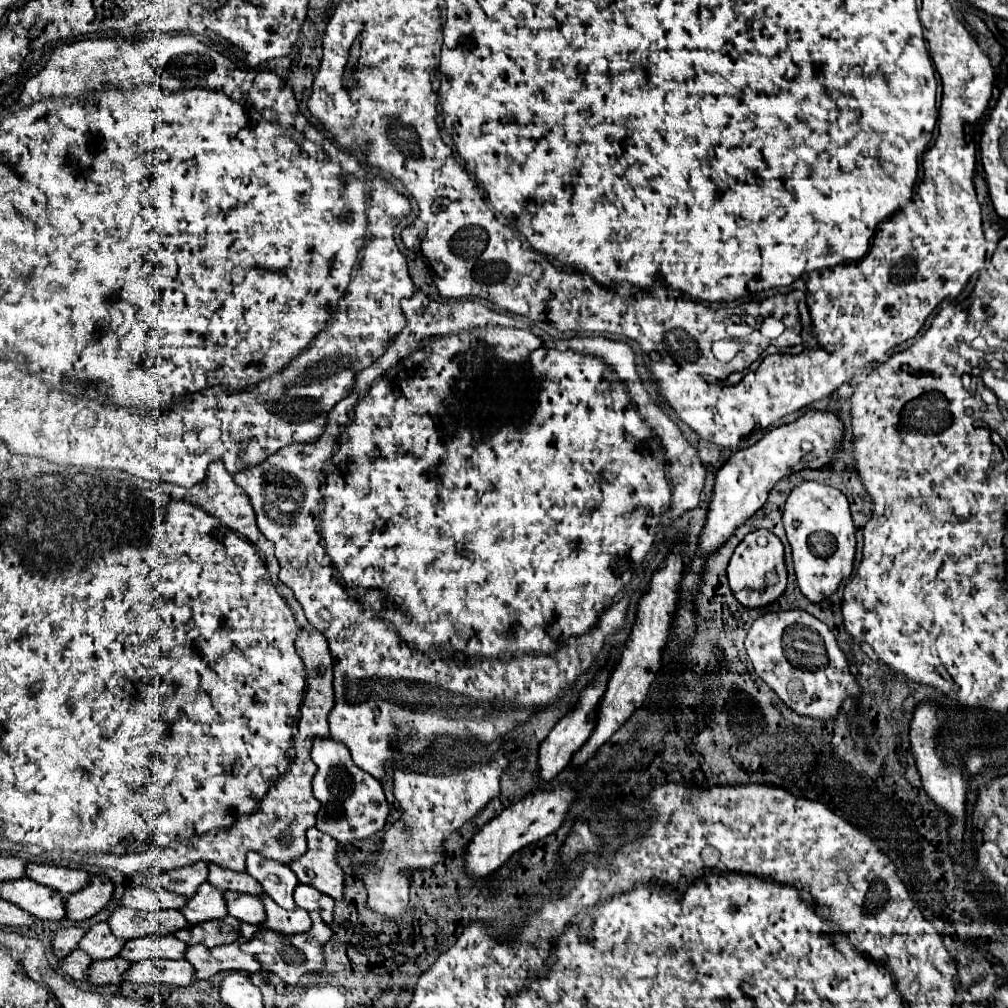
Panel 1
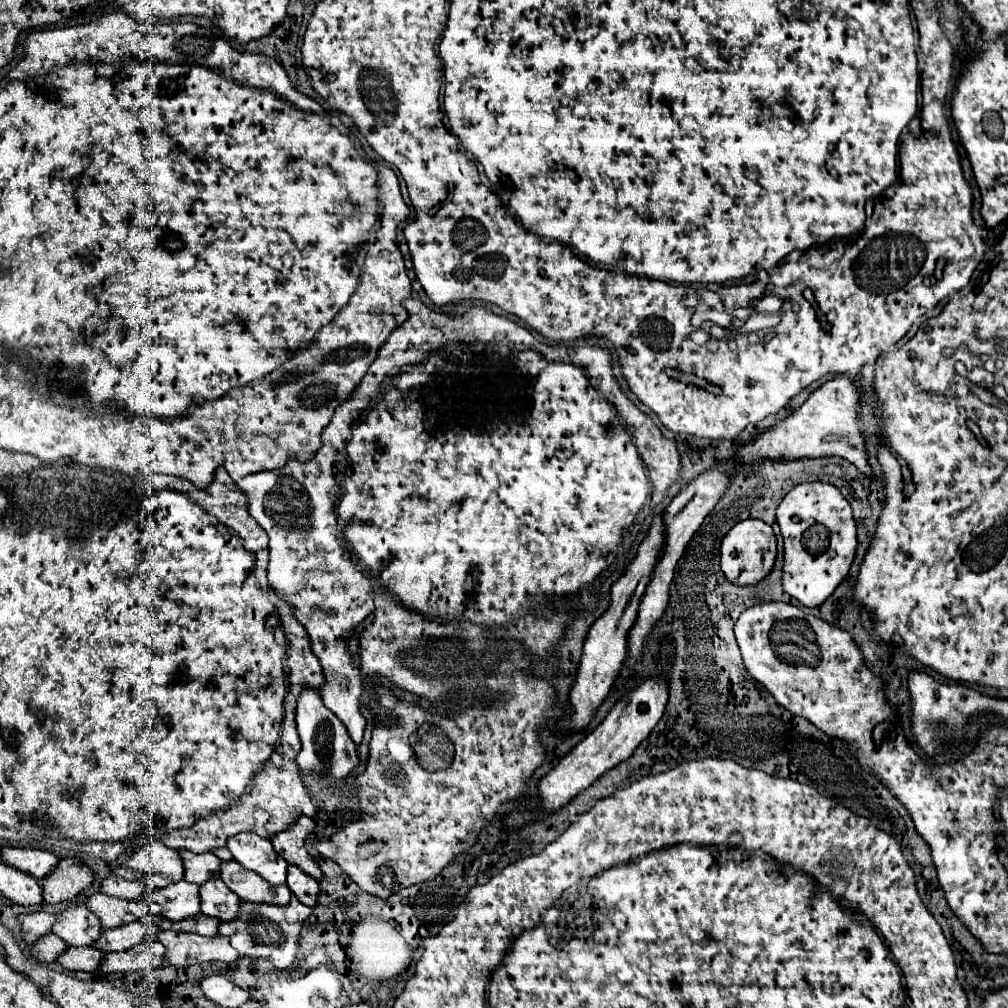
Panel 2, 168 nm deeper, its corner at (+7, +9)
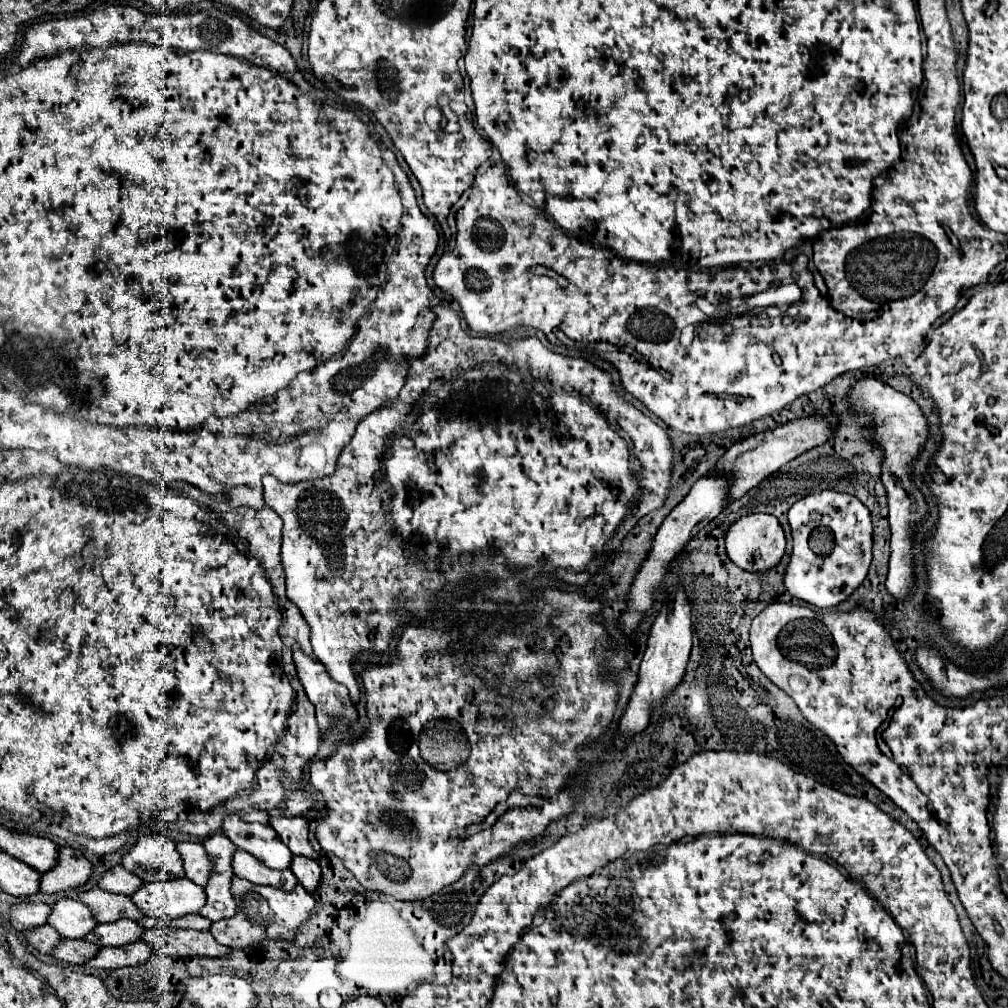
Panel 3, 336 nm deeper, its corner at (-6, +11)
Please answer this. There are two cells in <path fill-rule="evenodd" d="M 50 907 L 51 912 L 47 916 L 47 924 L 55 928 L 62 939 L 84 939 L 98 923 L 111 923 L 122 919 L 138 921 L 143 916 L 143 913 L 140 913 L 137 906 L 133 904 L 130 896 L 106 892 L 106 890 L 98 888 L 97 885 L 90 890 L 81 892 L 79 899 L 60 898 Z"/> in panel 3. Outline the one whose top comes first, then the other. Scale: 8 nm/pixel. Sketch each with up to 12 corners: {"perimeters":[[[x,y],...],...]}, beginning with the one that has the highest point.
{"perimeters":[[[97,885],[79,901],[97,923],[143,916],[130,896],[106,892]],[[60,898],[47,924],[62,939],[84,939],[98,924],[79,899]]]}

